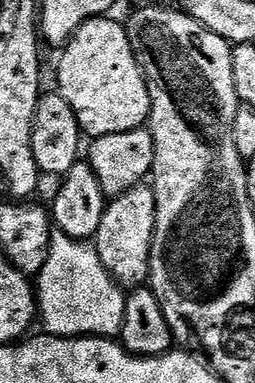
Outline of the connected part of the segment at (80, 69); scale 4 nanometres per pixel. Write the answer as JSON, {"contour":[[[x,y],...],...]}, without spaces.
{"contour":[[[107,16],[87,20],[73,34],[73,38],[62,49],[59,60],[59,85],[57,91],[72,106],[80,124],[82,135],[87,138],[105,134],[121,134],[125,130],[142,128],[151,118],[151,95],[147,89],[147,77],[139,67],[135,52],[127,37],[127,29],[122,23]]]}

